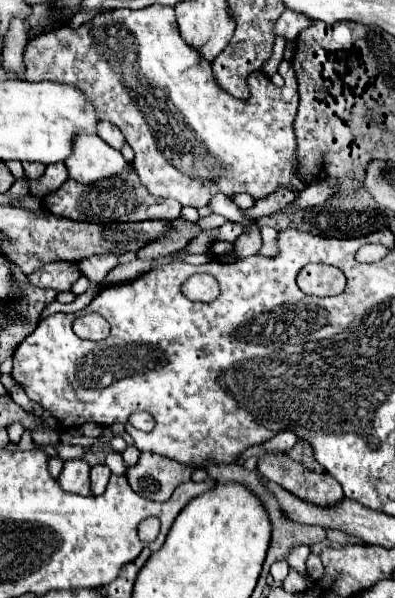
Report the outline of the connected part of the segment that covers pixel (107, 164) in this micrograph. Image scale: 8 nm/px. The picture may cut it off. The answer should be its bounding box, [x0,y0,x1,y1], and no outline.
[65,133,127,185]

